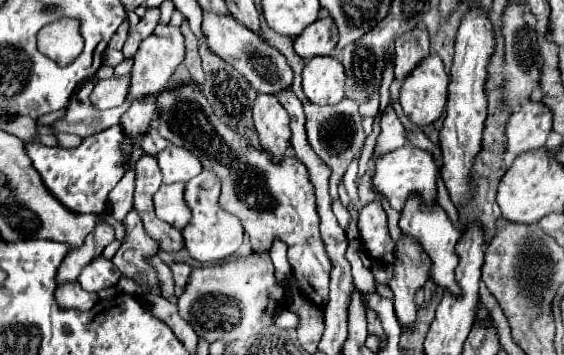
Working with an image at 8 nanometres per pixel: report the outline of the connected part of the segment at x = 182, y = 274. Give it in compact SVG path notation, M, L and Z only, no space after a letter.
M176 263L176 265L172 265L170 267L172 269L172 273L174 273L174 283L176 283L176 293L180 295L182 291L184 291L184 287L186 287L186 283L188 283L188 277L190 277L190 265L186 265L186 263Z

